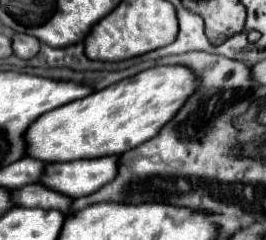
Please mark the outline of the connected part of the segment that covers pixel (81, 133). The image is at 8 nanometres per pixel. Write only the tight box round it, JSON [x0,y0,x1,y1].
[26,66,198,162]

